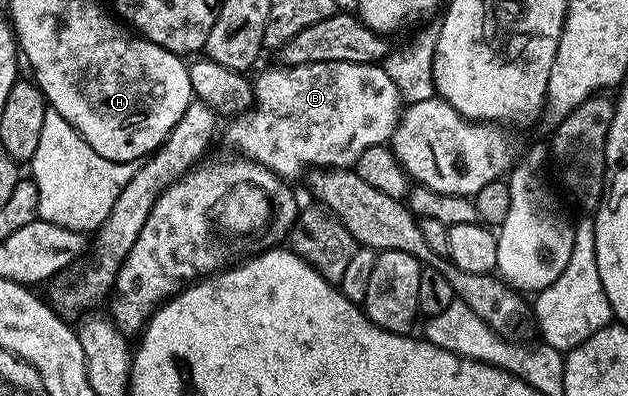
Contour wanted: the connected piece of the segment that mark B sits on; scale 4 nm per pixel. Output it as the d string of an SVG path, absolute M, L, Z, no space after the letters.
M324 61L316 65L273 66L253 80L254 101L250 110L237 116L226 131L227 141L238 150L235 152L239 156L264 165L283 181L295 181L302 175L302 163L306 169L350 169L364 149L380 147L393 140L404 100L381 65Z

